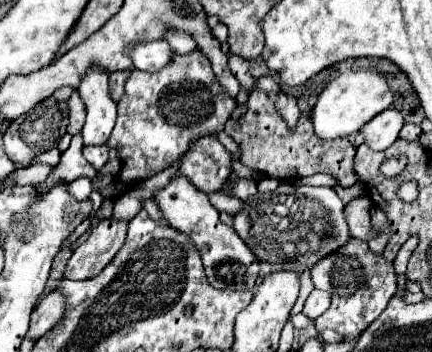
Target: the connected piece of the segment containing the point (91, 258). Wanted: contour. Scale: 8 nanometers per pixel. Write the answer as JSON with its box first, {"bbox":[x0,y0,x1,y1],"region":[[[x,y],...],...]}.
{"bbox":[65,217,129,279],"region":[[[113,217],[101,219],[97,225],[89,227],[89,237],[81,243],[65,269],[67,279],[89,279],[99,273],[121,249],[127,237],[129,221],[117,221]]]}

